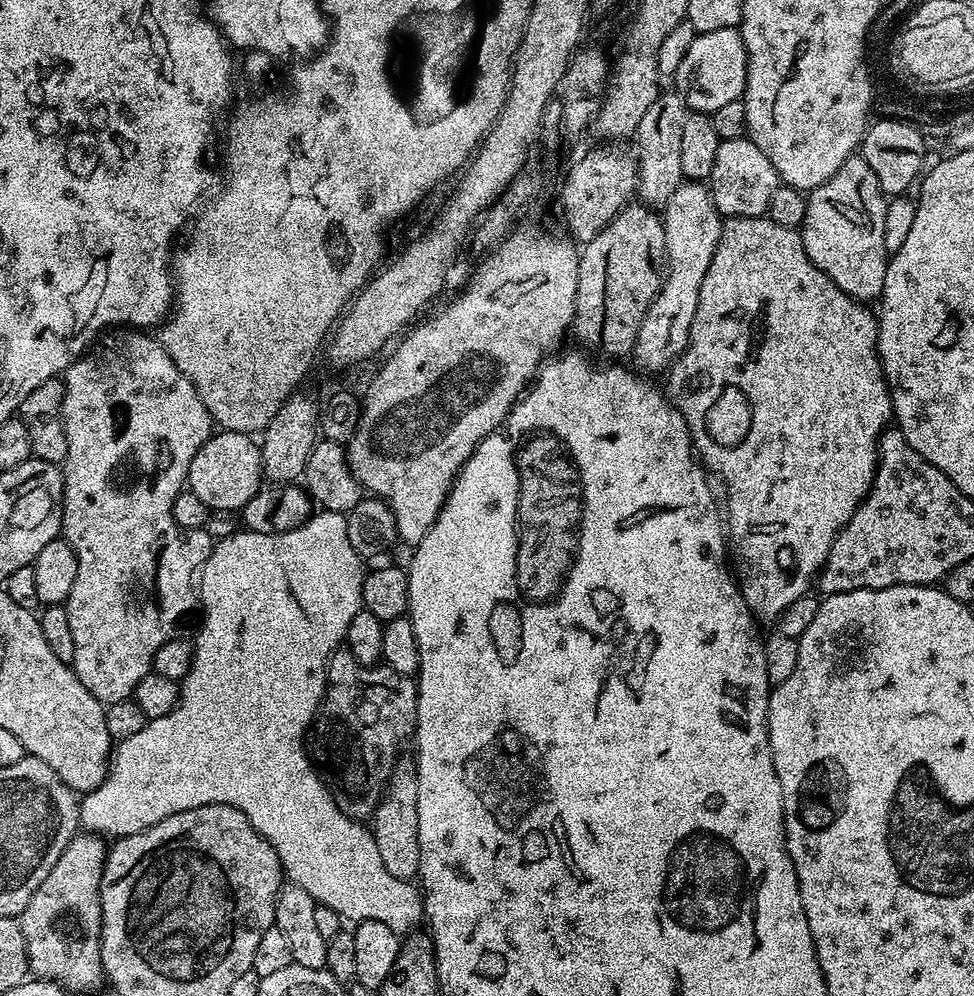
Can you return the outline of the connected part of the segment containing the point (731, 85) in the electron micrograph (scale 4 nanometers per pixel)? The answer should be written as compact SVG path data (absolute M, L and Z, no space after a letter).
M739 27L710 30L699 33L694 42L690 42L690 50L686 50L676 71L674 88L693 113L711 114L726 106L726 102L743 97L747 73L748 55Z

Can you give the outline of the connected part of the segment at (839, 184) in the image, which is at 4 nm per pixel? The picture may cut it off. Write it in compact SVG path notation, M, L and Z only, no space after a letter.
M853 154L831 178L822 182L822 186L807 193L807 197L806 218L798 231L810 262L814 262L818 270L822 270L843 292L850 294L856 300L879 301L882 286L886 282L886 266L890 259L883 242L888 200L878 186L878 178L874 178L874 170L870 170L863 156Z

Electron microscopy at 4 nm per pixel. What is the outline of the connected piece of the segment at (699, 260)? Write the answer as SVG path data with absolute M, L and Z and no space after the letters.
M681 182L663 205L662 219L668 255L664 284L642 320L636 345L630 353L631 359L636 359L635 367L644 374L663 373L684 355L694 310L698 310L698 290L702 290L702 278L706 278L706 270L710 270L710 262L714 262L714 252L718 250L724 229L724 220L714 206L709 185L704 182Z

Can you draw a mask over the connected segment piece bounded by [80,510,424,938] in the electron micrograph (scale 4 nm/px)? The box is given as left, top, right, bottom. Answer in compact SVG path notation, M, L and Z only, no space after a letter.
M317 511L309 516L304 524L285 532L239 530L232 536L217 539L212 545L212 552L206 558L204 567L198 573L198 600L202 605L204 621L200 624L200 633L194 636L192 665L180 684L180 700L174 706L174 710L170 710L170 714L149 720L142 726L142 730L138 730L138 734L121 740L115 745L114 755L108 766L108 776L95 790L83 793L80 800L80 828L88 834L119 838L138 834L150 826L161 824L166 818L170 818L170 814L182 814L182 810L194 810L198 806L207 804L234 806L242 810L246 818L250 818L250 826L254 826L258 834L262 834L272 843L284 867L287 883L302 886L302 890L306 890L306 894L310 894L310 898L314 898L317 904L330 906L330 910L337 912L345 921L386 922L386 926L390 926L390 930L394 930L397 936L407 937L415 929L412 927L419 920L421 923L424 916L421 889L412 880L399 880L394 878L394 874L390 874L390 870L386 870L382 857L378 855L378 842L374 842L371 831L361 821L350 819L336 805L331 787L325 783L319 771L316 773L312 769L312 764L304 753L304 731L307 730L308 723L315 718L316 712L318 716L321 711L324 688L328 685L330 671L328 659L339 644L341 647L345 643L354 614L358 614L364 607L362 598L362 586L366 575L364 564L365 561L355 552L350 539L347 538L347 515L342 512Z

